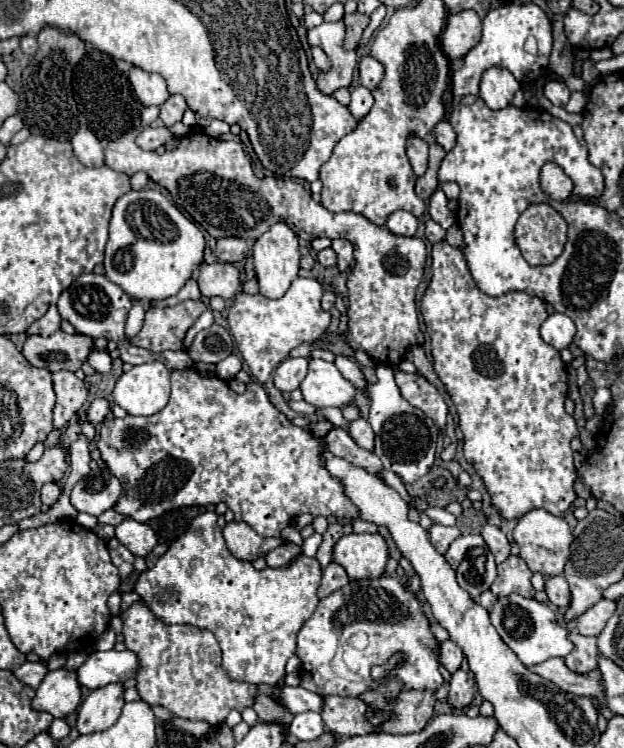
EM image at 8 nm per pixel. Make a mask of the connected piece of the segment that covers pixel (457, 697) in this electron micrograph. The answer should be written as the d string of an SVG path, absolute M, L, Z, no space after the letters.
M458 670L452 674L450 680L450 692L448 692L448 704L454 710L464 710L470 706L472 698L474 698L474 676L472 672L466 670Z

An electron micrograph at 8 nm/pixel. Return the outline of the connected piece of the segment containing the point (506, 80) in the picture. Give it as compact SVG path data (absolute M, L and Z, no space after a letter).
M490 68L482 74L482 92L480 98L492 110L502 110L510 106L514 94L520 90L520 84L506 68Z

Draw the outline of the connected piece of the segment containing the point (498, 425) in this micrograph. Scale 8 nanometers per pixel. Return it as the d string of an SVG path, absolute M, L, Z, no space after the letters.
M438 242L432 248L432 282L426 288L420 312L432 344L434 370L460 418L464 458L484 480L492 506L506 520L522 518L536 508L562 516L576 500L572 488L576 468L570 442L578 436L578 428L576 420L564 412L568 390L566 364L560 360L560 352L546 344L538 332L548 316L546 304L526 292L506 292L498 298L484 294L476 286L464 254L448 242Z

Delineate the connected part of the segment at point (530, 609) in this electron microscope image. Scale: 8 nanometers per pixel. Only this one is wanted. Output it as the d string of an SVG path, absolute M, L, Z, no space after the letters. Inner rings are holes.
M516 592L506 598L496 598L496 602L490 610L490 622L498 630L500 638L506 642L506 646L518 656L518 660L524 666L540 664L552 656L564 658L574 648L570 644L570 640L566 638L568 636L566 626L556 624L554 612L546 604L542 604L534 598L524 598Z

